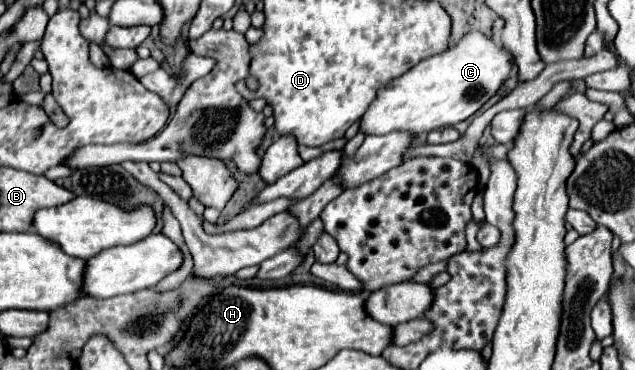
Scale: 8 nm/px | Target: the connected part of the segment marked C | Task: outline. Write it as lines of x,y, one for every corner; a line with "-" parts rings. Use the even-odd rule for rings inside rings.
471,32
471,36
459,40
457,46
421,60
411,70
379,88
375,100
359,118
359,132
371,136
399,130
417,136
421,132
463,122
501,88
513,70
515,66
511,64
511,56
507,56
495,40
481,32

